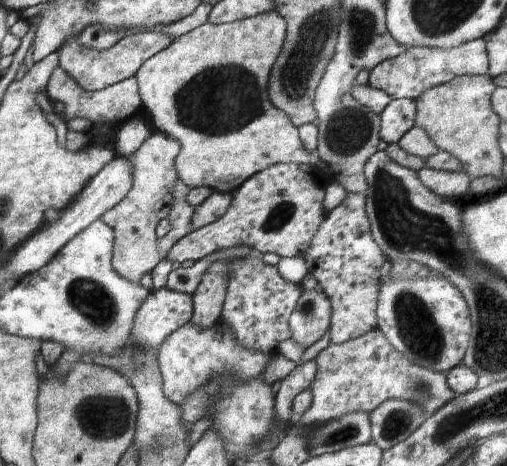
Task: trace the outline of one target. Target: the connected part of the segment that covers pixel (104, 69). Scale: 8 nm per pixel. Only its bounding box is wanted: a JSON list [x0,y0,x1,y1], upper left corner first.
[58,30,175,92]

